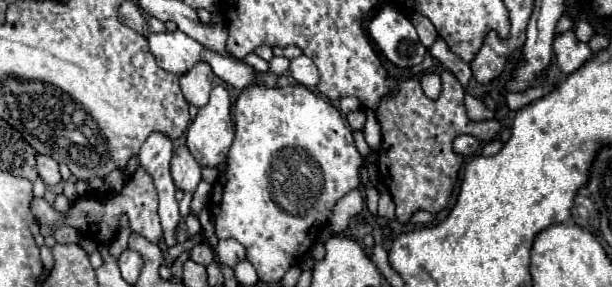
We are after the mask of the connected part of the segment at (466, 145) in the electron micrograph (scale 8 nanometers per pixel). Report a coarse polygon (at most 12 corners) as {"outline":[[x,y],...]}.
{"outline":[[458,135],[454,151],[468,157],[482,143],[472,135]]}

